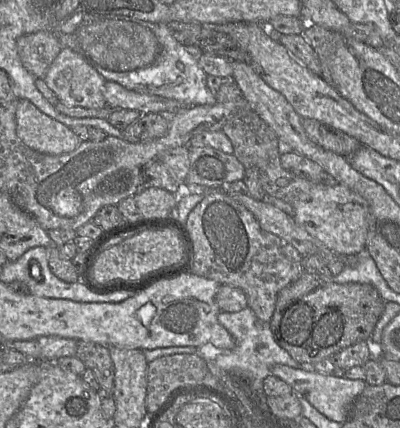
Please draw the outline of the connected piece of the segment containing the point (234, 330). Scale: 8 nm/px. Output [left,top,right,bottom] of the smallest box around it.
[143,307,314,382]

